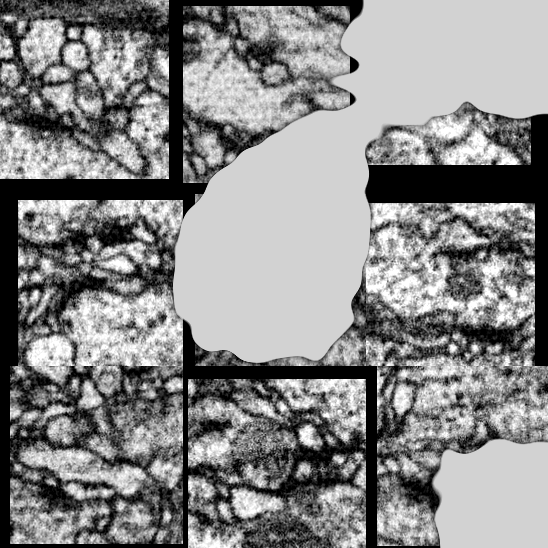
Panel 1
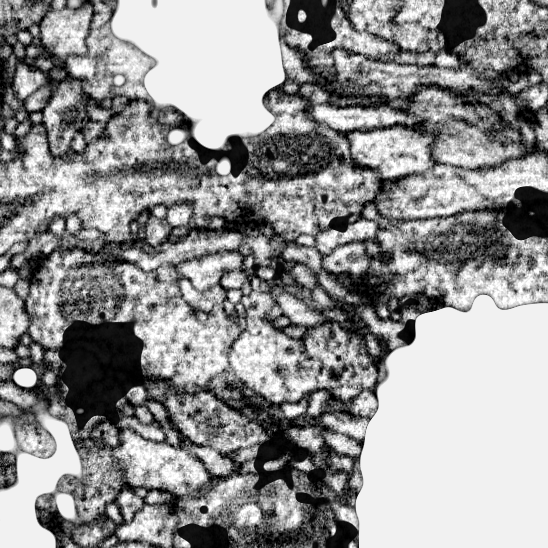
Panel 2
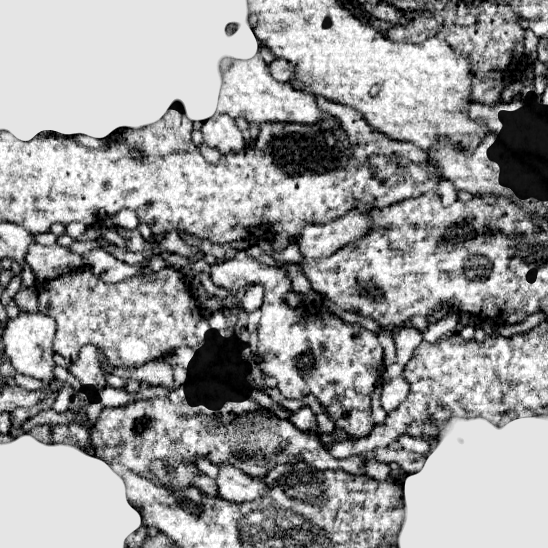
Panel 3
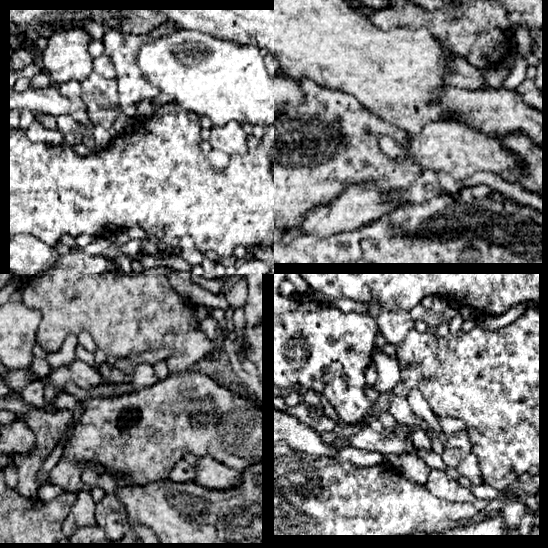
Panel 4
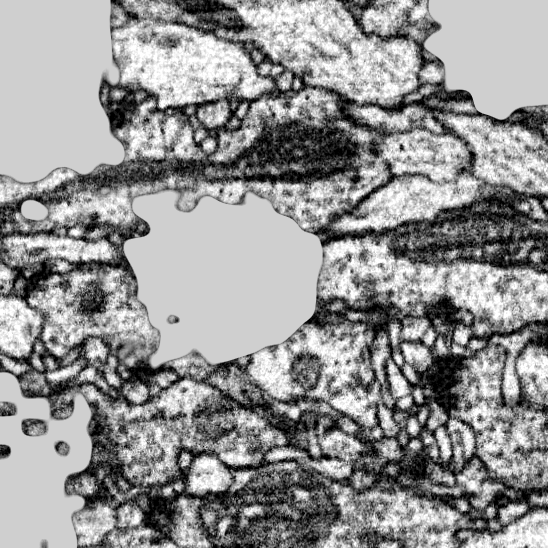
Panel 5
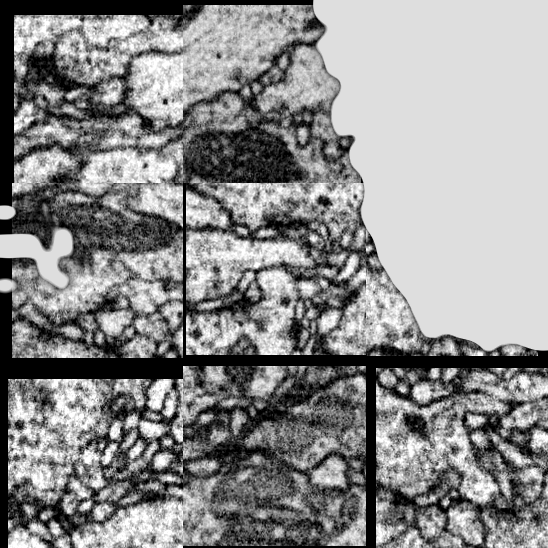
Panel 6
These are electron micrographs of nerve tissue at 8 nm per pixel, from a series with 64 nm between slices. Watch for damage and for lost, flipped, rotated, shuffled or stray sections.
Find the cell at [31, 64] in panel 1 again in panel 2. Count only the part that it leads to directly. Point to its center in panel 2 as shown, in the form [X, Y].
[63, 33]

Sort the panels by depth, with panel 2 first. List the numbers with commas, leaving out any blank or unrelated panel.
2, 5, 6, 4, 3, 1

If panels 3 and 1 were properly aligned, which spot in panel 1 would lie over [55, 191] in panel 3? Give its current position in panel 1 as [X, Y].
[72, 207]

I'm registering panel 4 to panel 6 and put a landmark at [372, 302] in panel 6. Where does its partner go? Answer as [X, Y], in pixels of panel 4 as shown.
[152, 306]

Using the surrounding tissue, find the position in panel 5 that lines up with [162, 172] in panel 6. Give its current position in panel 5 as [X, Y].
[398, 158]

